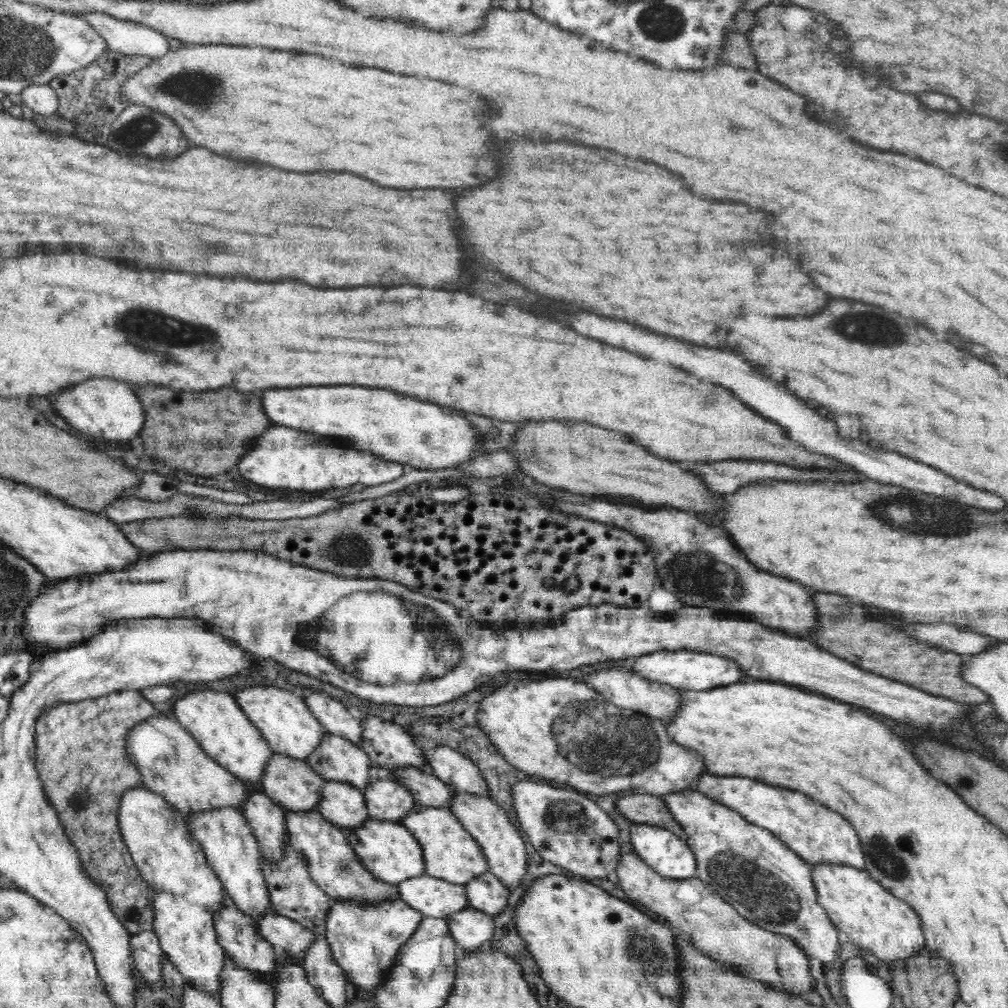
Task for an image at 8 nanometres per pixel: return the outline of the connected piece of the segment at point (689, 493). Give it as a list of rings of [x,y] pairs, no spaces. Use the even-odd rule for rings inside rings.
[[[530,422],[526,424],[518,434],[512,436],[512,448],[508,448],[512,454],[516,454],[520,470],[536,481],[547,486],[556,486],[568,492],[576,494],[616,494],[616,496],[630,496],[634,500],[642,500],[644,506],[672,506],[678,510],[694,510],[694,512],[706,512],[706,514],[718,514],[724,510],[724,496],[714,494],[706,488],[704,480],[698,478],[688,468],[682,468],[678,464],[672,464],[668,460],[662,460],[648,450],[644,450],[638,444],[632,444],[627,434],[617,430],[607,430],[588,426],[586,422]]]

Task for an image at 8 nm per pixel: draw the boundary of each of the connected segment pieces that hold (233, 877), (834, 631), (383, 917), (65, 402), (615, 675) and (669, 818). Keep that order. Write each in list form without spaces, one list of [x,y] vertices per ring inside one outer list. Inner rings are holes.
[[[216,808],[210,812],[198,812],[184,818],[190,835],[206,853],[210,869],[222,881],[225,892],[234,901],[238,909],[251,916],[255,921],[266,914],[271,905],[270,894],[261,867],[261,854],[258,841],[252,828],[248,826],[243,811],[239,808]]]
[[[816,592],[811,596],[818,614],[817,627],[809,632],[807,638],[838,658],[844,658],[852,664],[858,664],[862,670],[906,682],[918,690],[924,690],[931,695],[949,698],[951,701],[974,706],[990,701],[990,697],[961,677],[962,662],[966,656],[958,656],[952,652],[936,650],[932,646],[920,644],[910,638],[906,632],[898,632],[888,624],[866,620],[864,612],[867,608],[856,602],[852,604],[846,596],[838,594],[822,594]]]
[[[401,899],[389,902],[376,901],[374,905],[360,905],[354,901],[335,901],[326,918],[324,937],[331,948],[333,959],[345,972],[347,982],[374,993],[380,982],[387,978],[386,974],[396,960],[402,944],[410,940],[410,936],[418,930],[424,917],[420,911],[406,905],[406,902]]]
[[[108,378],[86,380],[80,386],[74,386],[62,394],[56,394],[54,406],[58,414],[64,416],[72,428],[100,438],[108,438],[108,440],[132,440],[140,434],[144,426],[144,412],[140,408],[140,402],[134,390],[128,384],[118,380],[108,380]]]
[[[629,665],[621,668],[611,668],[608,670],[599,670],[584,678],[588,686],[596,689],[606,700],[620,708],[630,708],[636,710],[648,717],[657,718],[664,724],[670,722],[678,708],[680,708],[680,691],[673,686],[648,680],[633,672]]]
[[[630,794],[619,798],[616,808],[632,823],[661,827],[687,840],[686,833],[670,813],[662,796]]]

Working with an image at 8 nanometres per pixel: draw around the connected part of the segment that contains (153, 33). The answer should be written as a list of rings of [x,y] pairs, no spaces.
[[[72,12],[72,15],[86,19],[96,33],[104,38],[108,49],[150,58],[158,58],[170,52],[170,38],[153,28],[96,12]]]

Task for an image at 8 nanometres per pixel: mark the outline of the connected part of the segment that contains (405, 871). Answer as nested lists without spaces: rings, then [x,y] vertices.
[[[370,818],[358,829],[340,829],[352,845],[360,861],[366,865],[368,871],[384,882],[398,884],[402,880],[422,876],[426,873],[424,853],[418,840],[403,826],[386,820]]]

